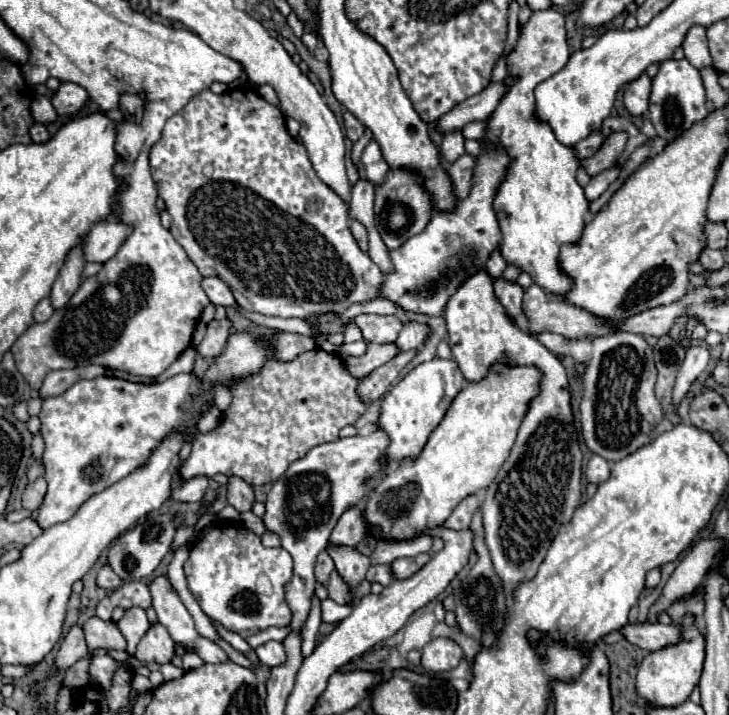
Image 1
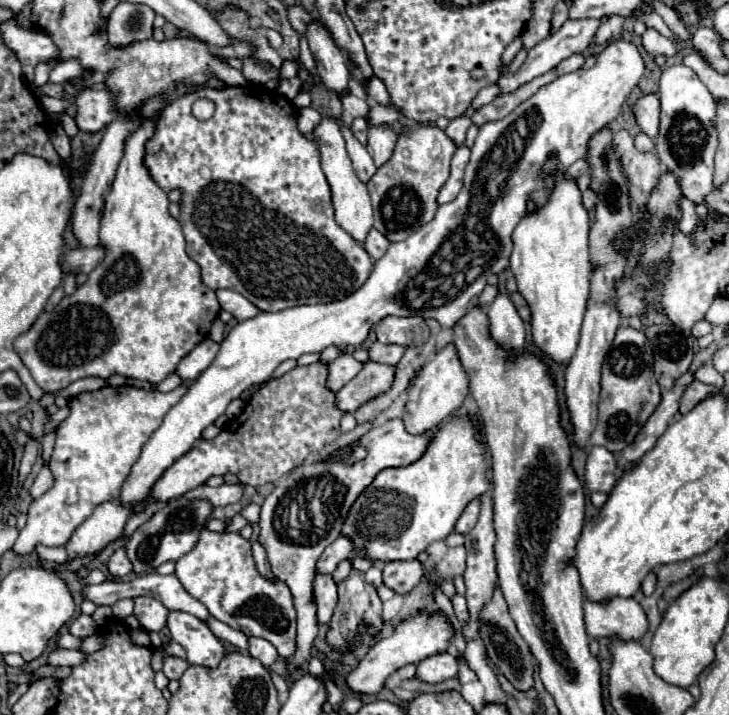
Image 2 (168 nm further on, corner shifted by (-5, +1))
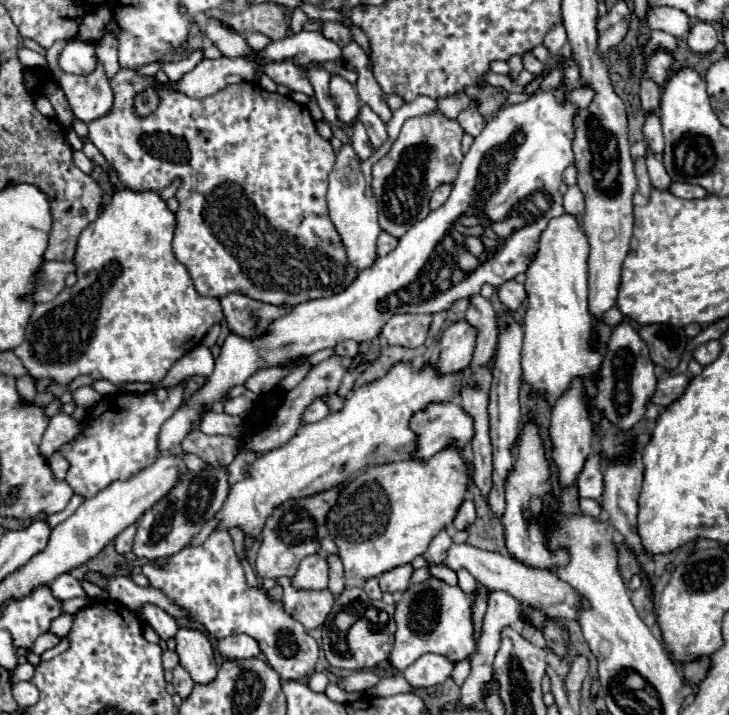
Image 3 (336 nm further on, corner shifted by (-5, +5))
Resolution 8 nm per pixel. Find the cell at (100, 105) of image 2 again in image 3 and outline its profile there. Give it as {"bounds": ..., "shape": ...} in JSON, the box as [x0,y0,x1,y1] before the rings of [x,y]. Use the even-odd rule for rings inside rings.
{"bounds":[89,68,357,306],"shape":[[[121,68],[119,74],[115,78],[111,78],[111,88],[115,92],[113,112],[109,112],[107,116],[89,124],[89,138],[103,152],[103,156],[107,158],[111,168],[115,168],[115,172],[119,176],[119,184],[123,188],[129,188],[135,192],[147,192],[147,190],[161,192],[163,188],[167,188],[175,180],[179,180],[179,188],[175,194],[179,208],[175,212],[177,228],[175,228],[175,236],[173,236],[173,254],[187,268],[195,290],[201,296],[211,296],[211,298],[223,298],[223,296],[235,292],[235,294],[243,294],[243,296],[249,296],[253,300],[275,304],[275,306],[295,306],[295,304],[301,304],[301,302],[307,302],[313,298],[325,298],[325,296],[333,296],[333,294],[343,292],[355,280],[357,270],[349,264],[349,260],[345,256],[343,242],[341,242],[335,226],[331,224],[327,200],[325,200],[327,176],[335,164],[335,152],[333,152],[331,144],[317,134],[315,120],[313,120],[309,108],[297,104],[289,96],[281,96],[277,92],[273,92],[273,94],[265,92],[257,82],[239,82],[239,84],[229,84],[227,88],[215,92],[213,96],[199,98],[199,100],[189,98],[187,94],[183,94],[179,90],[159,86],[159,98],[161,98],[159,108],[145,118],[135,116],[135,106],[133,106],[135,94],[139,94],[143,88],[153,88],[155,84],[157,84],[155,76],[143,76],[137,70]]]}

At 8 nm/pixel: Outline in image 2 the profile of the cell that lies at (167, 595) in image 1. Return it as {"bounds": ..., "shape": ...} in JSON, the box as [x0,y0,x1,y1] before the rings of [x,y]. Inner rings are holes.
{"bounds":[167,612,225,668],"shape":[[[169,612],[167,626],[171,638],[185,648],[189,664],[215,668],[221,662],[225,654],[223,644],[205,622],[187,612]]]}

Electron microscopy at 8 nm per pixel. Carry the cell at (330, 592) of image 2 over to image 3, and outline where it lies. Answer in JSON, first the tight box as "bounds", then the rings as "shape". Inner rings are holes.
{"bounds":[263,577,335,632],"shape":[[[288,577],[264,580],[263,589],[271,588],[275,583],[283,586],[283,598],[281,598],[283,610],[297,622],[301,622],[307,632],[321,626],[335,604],[329,590],[319,590],[319,592],[295,590]]]}

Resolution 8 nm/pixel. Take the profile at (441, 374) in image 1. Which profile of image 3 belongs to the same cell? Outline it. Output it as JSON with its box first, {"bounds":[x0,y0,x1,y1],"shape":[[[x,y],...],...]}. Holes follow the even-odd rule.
{"bounds":[435,320,477,374],"shape":[[[467,320],[449,324],[441,336],[441,354],[435,362],[435,368],[441,374],[465,370],[473,358],[475,338],[477,338],[477,328],[473,328]]]}

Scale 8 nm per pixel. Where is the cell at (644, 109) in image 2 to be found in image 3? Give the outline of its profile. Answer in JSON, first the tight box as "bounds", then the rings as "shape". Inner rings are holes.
{"bounds":[643,114,665,156],"shape":[[[655,114],[645,116],[643,134],[645,134],[645,140],[647,140],[649,148],[651,148],[657,156],[661,156],[661,154],[663,154],[663,148],[665,148],[665,140],[663,140],[663,132],[661,132],[659,118],[657,118]]]}

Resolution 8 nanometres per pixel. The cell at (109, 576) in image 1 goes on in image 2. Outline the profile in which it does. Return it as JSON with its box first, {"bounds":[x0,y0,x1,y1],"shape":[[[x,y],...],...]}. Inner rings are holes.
{"bounds":[107,548,131,580],"shape":[[[123,548],[115,550],[115,554],[111,556],[107,568],[109,568],[109,574],[111,574],[113,578],[117,578],[117,580],[125,578],[125,576],[131,572],[131,562],[127,560],[127,554],[125,554]]]}

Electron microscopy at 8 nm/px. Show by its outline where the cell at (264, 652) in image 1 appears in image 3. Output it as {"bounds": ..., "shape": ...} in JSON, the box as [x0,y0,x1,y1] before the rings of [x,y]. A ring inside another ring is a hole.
{"bounds":[215,634,261,660],"shape":[[[233,634],[223,640],[217,640],[215,650],[225,660],[245,660],[245,658],[255,658],[261,654],[259,644],[247,634]]]}

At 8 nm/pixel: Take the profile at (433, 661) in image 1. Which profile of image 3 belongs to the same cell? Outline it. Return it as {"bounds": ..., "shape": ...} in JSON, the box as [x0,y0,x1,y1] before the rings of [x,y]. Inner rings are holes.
{"bounds":[403,654,453,688],"shape":[[[423,654],[419,660],[415,660],[415,664],[411,664],[403,676],[407,678],[407,682],[415,688],[429,688],[429,686],[437,686],[441,682],[445,682],[451,676],[453,664],[439,654]]]}

